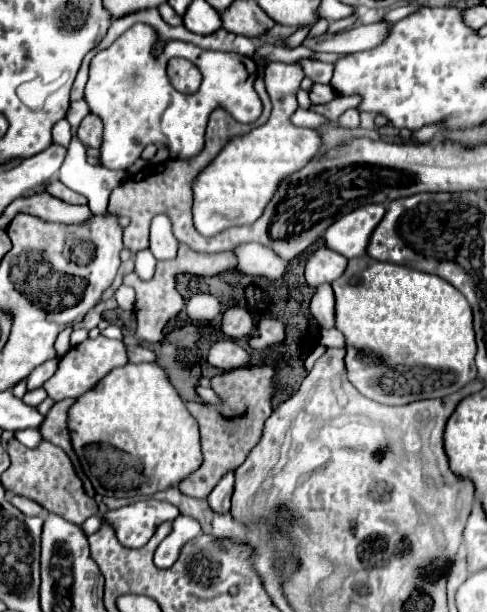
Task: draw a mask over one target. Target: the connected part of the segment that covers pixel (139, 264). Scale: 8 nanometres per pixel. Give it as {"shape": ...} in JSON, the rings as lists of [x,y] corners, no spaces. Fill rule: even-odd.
{"shape":[[[149,250],[139,252],[139,254],[135,255],[134,271],[140,278],[145,280],[150,279],[155,272],[155,268],[156,259],[154,256],[151,256],[151,252],[149,252]]]}

